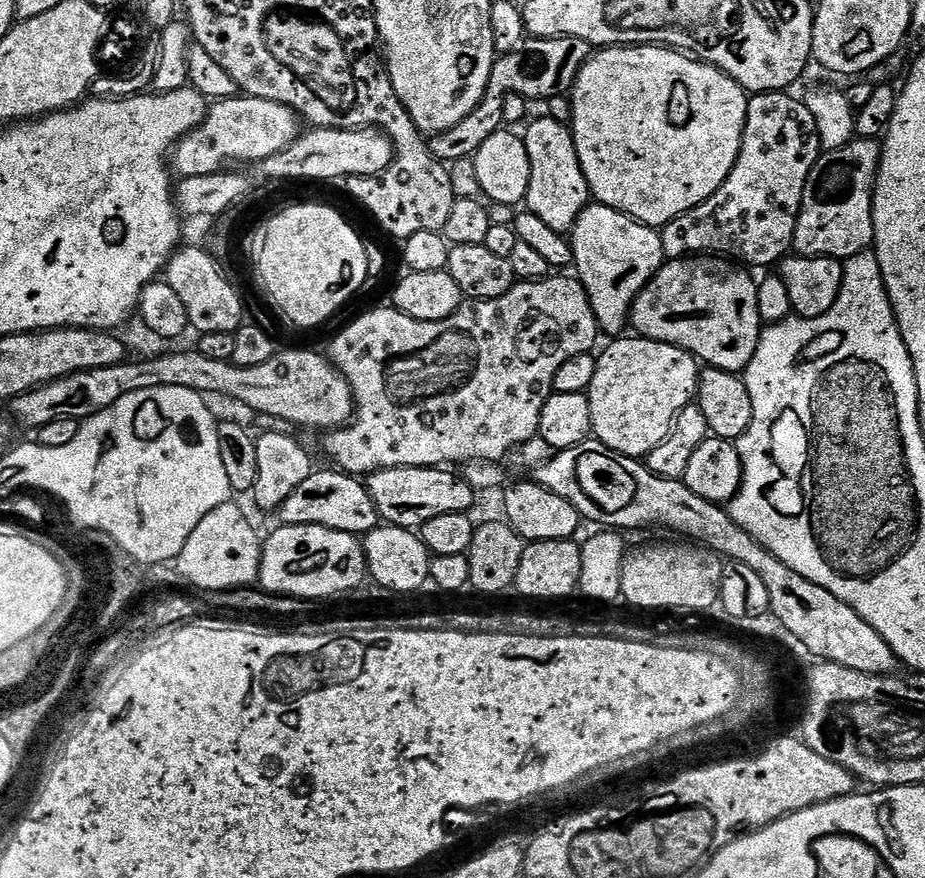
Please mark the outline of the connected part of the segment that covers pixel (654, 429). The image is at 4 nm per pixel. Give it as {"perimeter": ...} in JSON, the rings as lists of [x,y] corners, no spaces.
{"perimeter":[[[624,338],[613,339],[616,341],[604,353],[599,353],[594,382],[590,382],[586,393],[590,402],[592,436],[618,454],[646,458],[658,442],[668,437],[672,425],[680,417],[680,411],[697,399],[702,368],[696,357],[673,344],[643,338],[620,339]]]}

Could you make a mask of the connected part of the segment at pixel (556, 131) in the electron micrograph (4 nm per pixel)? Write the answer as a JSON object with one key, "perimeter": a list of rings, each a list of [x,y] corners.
{"perimeter":[[[540,116],[534,120],[522,132],[530,162],[526,208],[538,214],[538,218],[542,218],[542,222],[554,230],[568,234],[578,222],[582,210],[590,203],[586,174],[582,174],[582,166],[578,162],[578,150],[574,146],[571,127],[552,116]]]}

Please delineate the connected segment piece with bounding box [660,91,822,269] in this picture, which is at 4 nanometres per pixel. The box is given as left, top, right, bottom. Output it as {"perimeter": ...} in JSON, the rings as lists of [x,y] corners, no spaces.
{"perimeter":[[[787,91],[757,92],[749,99],[742,146],[734,162],[734,170],[730,170],[726,182],[722,182],[722,186],[718,186],[718,190],[713,196],[706,198],[706,202],[674,218],[660,232],[662,250],[668,260],[683,260],[689,254],[719,254],[756,269],[764,268],[767,264],[779,265],[793,251],[792,239],[798,226],[806,182],[822,149],[818,126],[814,126],[814,114],[810,114],[803,99],[795,100],[788,95],[792,94]]]}

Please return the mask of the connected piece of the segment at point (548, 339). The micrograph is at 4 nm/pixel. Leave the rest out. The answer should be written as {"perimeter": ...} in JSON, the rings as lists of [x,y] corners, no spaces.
{"perimeter":[[[552,274],[535,282],[518,282],[502,298],[497,300],[468,300],[461,304],[450,318],[442,318],[438,322],[422,322],[418,318],[410,318],[398,309],[385,306],[368,312],[348,324],[332,340],[330,359],[346,378],[352,391],[354,415],[351,421],[335,430],[329,431],[324,440],[324,452],[333,460],[339,471],[357,478],[367,478],[378,470],[387,468],[438,468],[441,466],[463,466],[473,464],[476,460],[500,462],[507,457],[508,451],[516,445],[534,438],[540,431],[540,419],[544,403],[552,395],[554,374],[558,374],[558,366],[569,358],[578,358],[578,354],[592,352],[596,339],[602,333],[596,323],[596,315],[590,306],[590,298],[580,285],[579,279],[572,274]]]}

